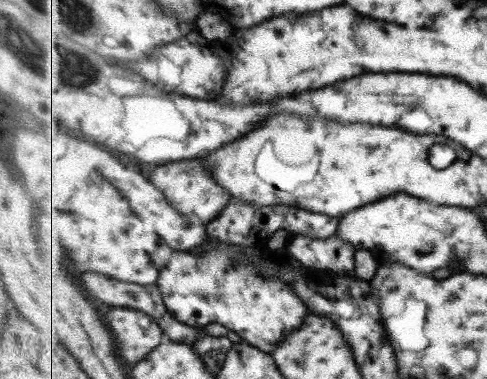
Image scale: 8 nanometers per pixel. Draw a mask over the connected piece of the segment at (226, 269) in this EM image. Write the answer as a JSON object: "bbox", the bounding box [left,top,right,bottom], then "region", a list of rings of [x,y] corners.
{"bbox":[158,242,312,353],"region":[[[223,242],[223,246],[219,246],[219,248],[209,248],[209,251],[203,252],[203,254],[191,253],[191,252],[178,252],[179,255],[173,255],[171,257],[171,263],[167,265],[167,267],[161,270],[161,276],[158,281],[158,287],[162,292],[162,297],[167,306],[167,310],[169,311],[170,315],[176,317],[178,321],[185,323],[191,327],[195,328],[203,328],[207,325],[213,323],[220,323],[228,330],[237,332],[245,341],[249,342],[251,346],[256,346],[259,350],[264,350],[265,353],[274,353],[275,349],[278,349],[289,337],[289,334],[297,331],[305,323],[308,316],[312,315],[311,309],[308,307],[307,303],[303,299],[297,296],[296,289],[293,285],[289,283],[284,283],[284,281],[280,281],[279,278],[275,278],[275,276],[263,276],[261,274],[261,266],[257,264],[257,261],[261,261],[261,257],[268,258],[269,261],[276,262],[277,265],[287,265],[292,266],[293,269],[309,269],[304,267],[304,265],[295,258],[295,256],[290,252],[288,248],[283,248],[281,250],[273,250],[273,248],[269,247],[268,242],[266,247],[262,249],[257,249],[256,245],[253,246],[242,246],[239,244],[233,244],[231,242]]]}

